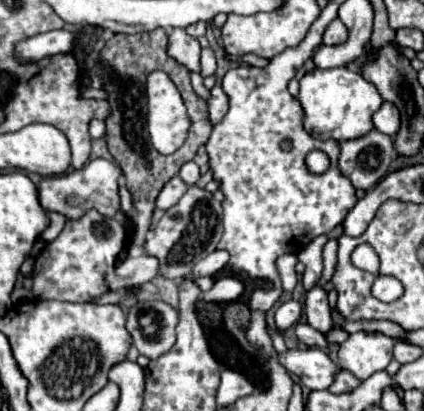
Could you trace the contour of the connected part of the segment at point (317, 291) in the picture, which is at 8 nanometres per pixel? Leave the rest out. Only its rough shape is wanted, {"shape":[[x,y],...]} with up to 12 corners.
{"shape":[[326,290],[306,294],[306,318],[312,328],[328,334],[334,328]]}

